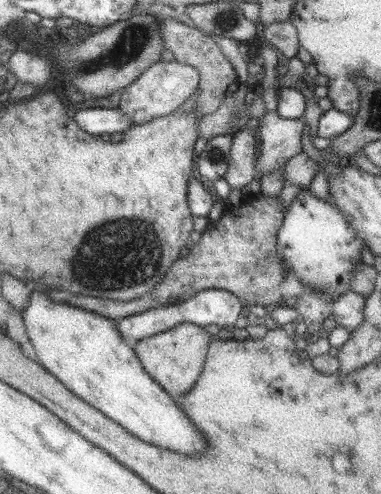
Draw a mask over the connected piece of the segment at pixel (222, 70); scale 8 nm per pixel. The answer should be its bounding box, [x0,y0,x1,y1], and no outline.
[159,17,238,116]

